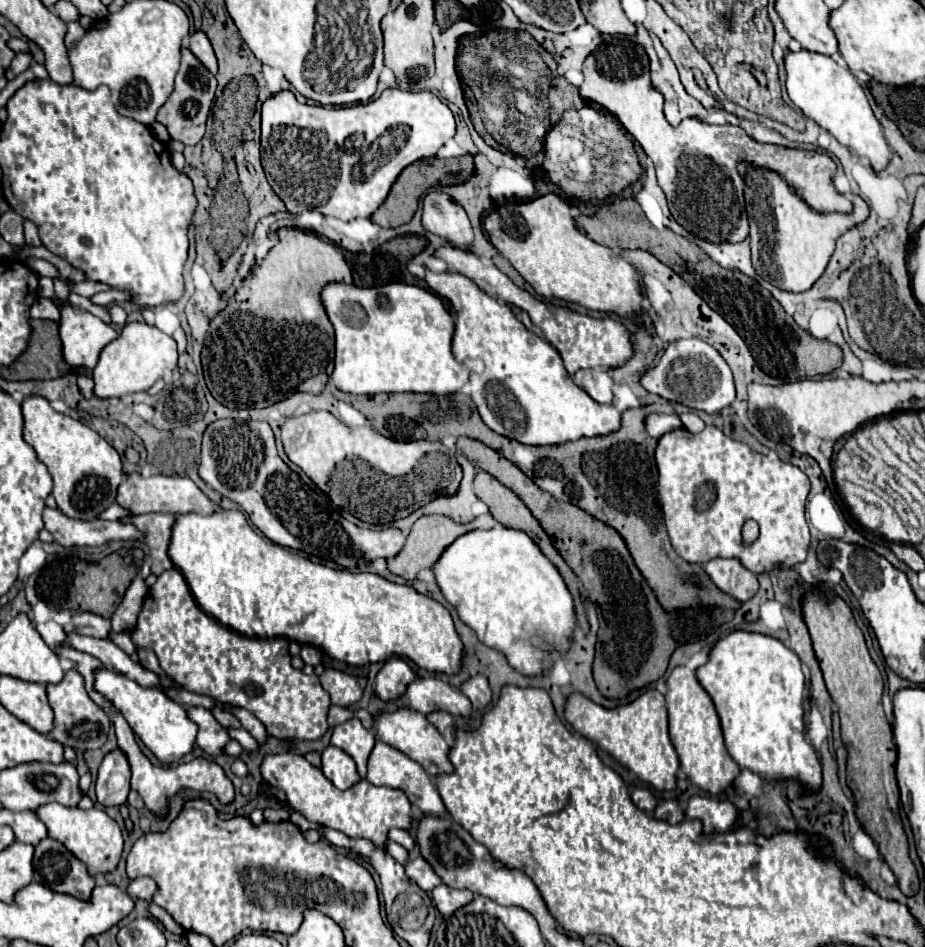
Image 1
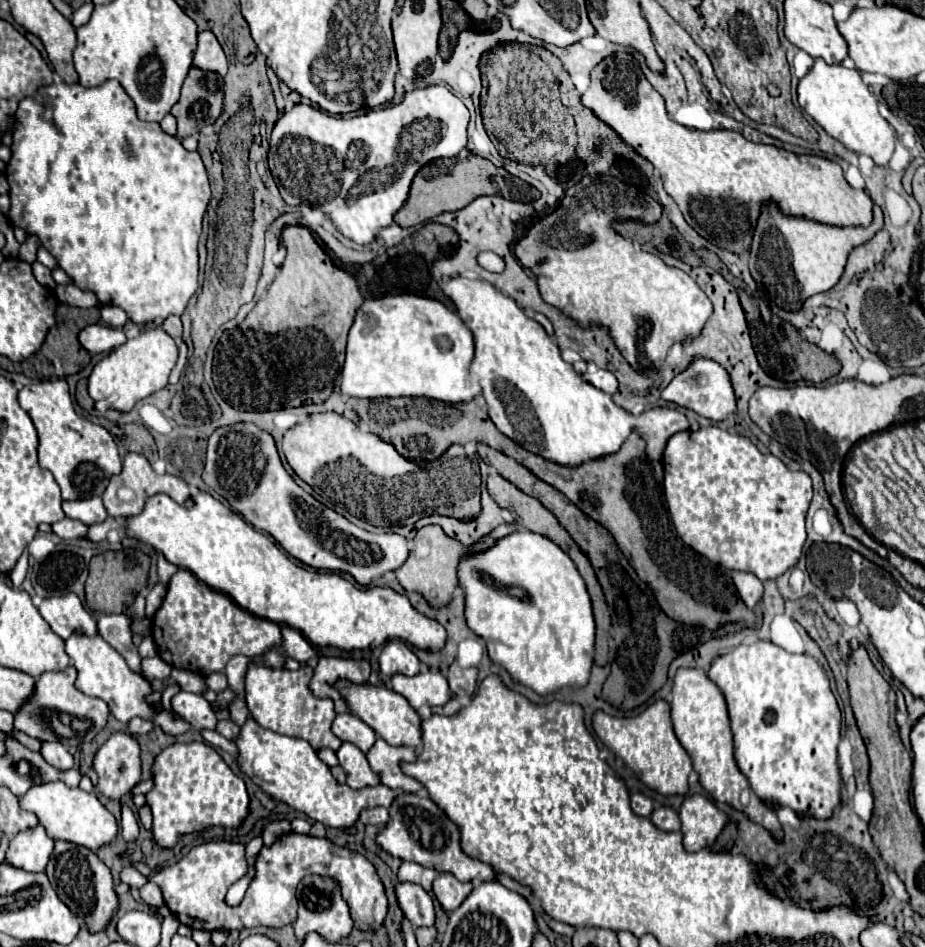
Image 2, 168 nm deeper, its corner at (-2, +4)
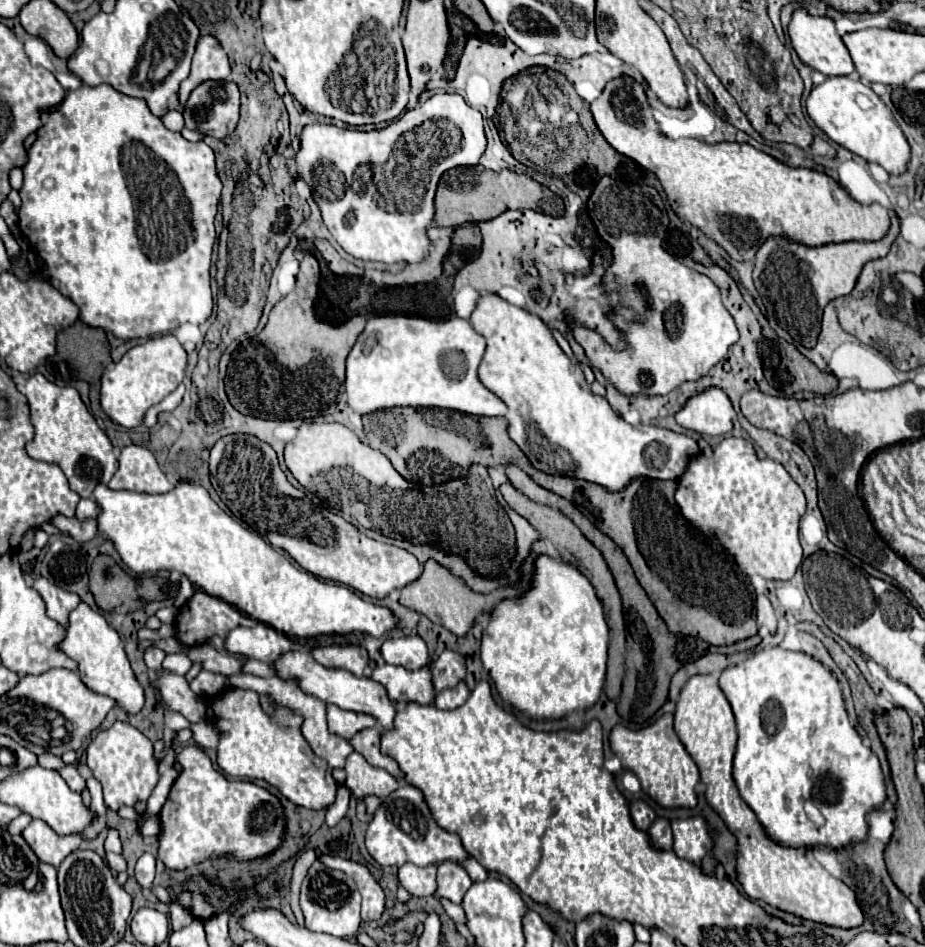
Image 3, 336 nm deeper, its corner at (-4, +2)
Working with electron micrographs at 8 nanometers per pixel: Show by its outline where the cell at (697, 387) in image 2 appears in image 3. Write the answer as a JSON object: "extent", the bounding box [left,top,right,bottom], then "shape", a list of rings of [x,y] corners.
{"extent":[676,386,736,436],"shape":[[[720,386],[698,390],[676,412],[676,422],[704,436],[728,434],[736,422],[736,412],[728,394]]]}

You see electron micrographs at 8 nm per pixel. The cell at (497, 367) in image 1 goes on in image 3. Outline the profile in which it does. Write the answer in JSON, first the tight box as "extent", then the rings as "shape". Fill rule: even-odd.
{"extent":[470,294,700,490],"shape":[[[482,294],[470,316],[470,324],[478,334],[486,338],[486,354],[480,362],[478,378],[508,406],[508,434],[528,456],[534,468],[552,476],[570,476],[596,482],[606,486],[608,490],[622,490],[622,486],[626,486],[636,476],[678,480],[682,476],[682,470],[686,470],[688,458],[700,452],[692,436],[658,426],[626,424],[618,416],[618,412],[610,408],[606,398],[590,390],[580,364],[572,362],[562,352],[548,326],[528,310],[502,300],[498,294]],[[532,430],[536,430],[540,436],[532,436]]]}

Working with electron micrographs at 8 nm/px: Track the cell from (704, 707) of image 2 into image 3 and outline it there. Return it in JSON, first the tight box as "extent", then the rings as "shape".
{"extent":[674,674,864,928],"shape":[[[710,674],[692,676],[676,702],[674,712],[674,730],[682,740],[686,752],[692,756],[700,768],[700,778],[706,784],[708,804],[722,816],[728,828],[738,836],[738,878],[744,892],[750,898],[764,900],[766,904],[790,912],[794,916],[840,926],[854,928],[860,926],[864,916],[854,898],[854,892],[838,878],[828,874],[808,848],[792,848],[780,842],[774,842],[764,826],[758,822],[756,814],[742,800],[736,782],[732,778],[732,758],[736,750],[736,722],[732,708],[718,686],[718,680]]]}

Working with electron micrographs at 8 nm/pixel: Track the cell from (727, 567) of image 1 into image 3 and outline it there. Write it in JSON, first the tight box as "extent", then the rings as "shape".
{"extent":[756,596,777,637],"shape":[[[766,596],[756,598],[756,621],[760,637],[774,634],[774,630],[777,629],[777,617],[774,616],[774,608]]]}

